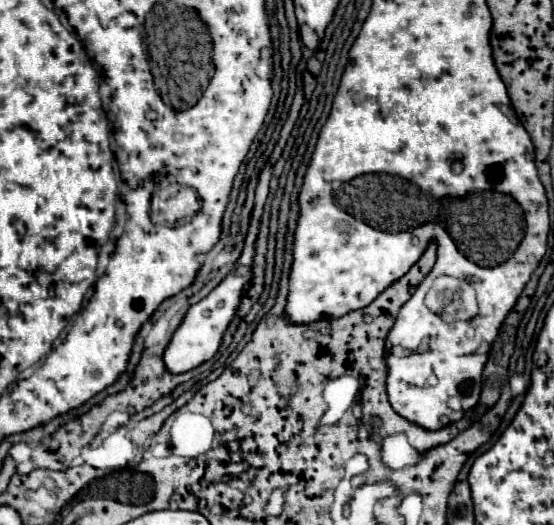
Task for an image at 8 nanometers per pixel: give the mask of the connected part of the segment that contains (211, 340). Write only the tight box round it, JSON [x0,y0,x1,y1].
[162,272,250,374]

